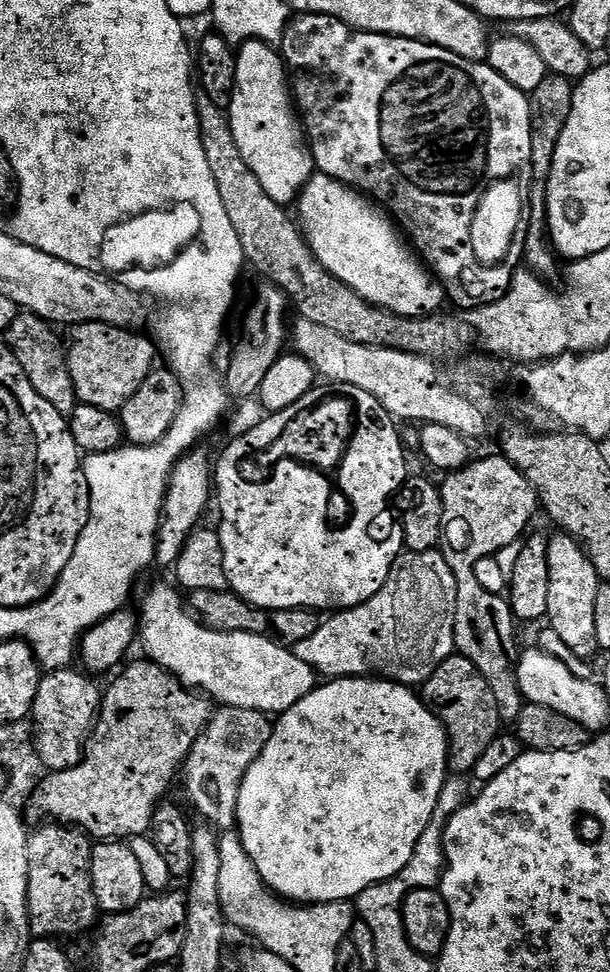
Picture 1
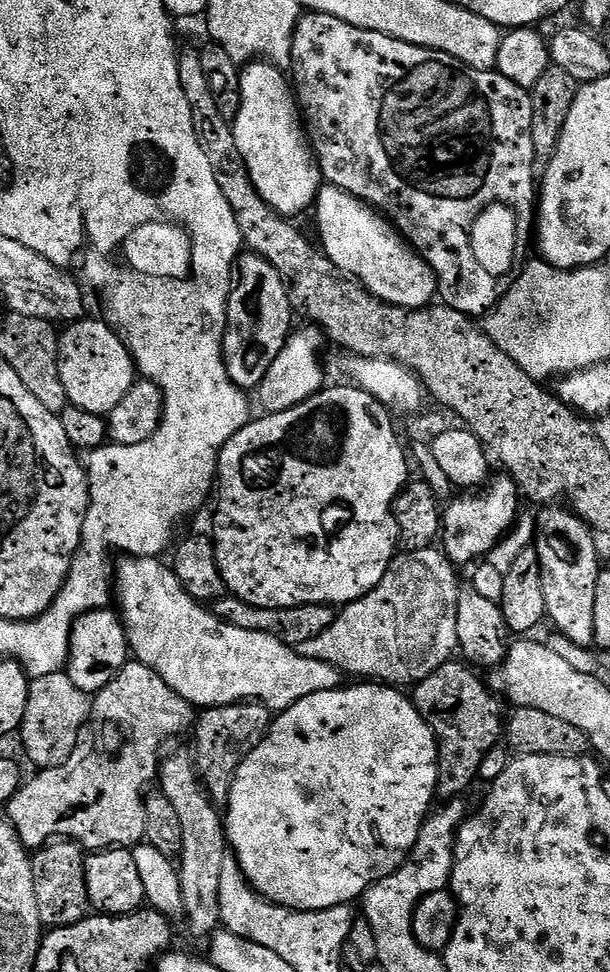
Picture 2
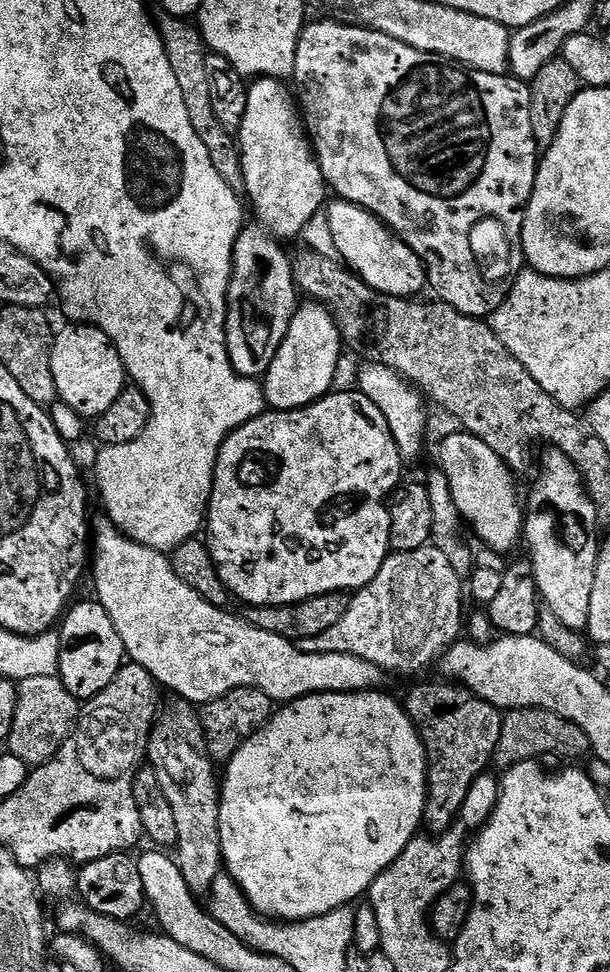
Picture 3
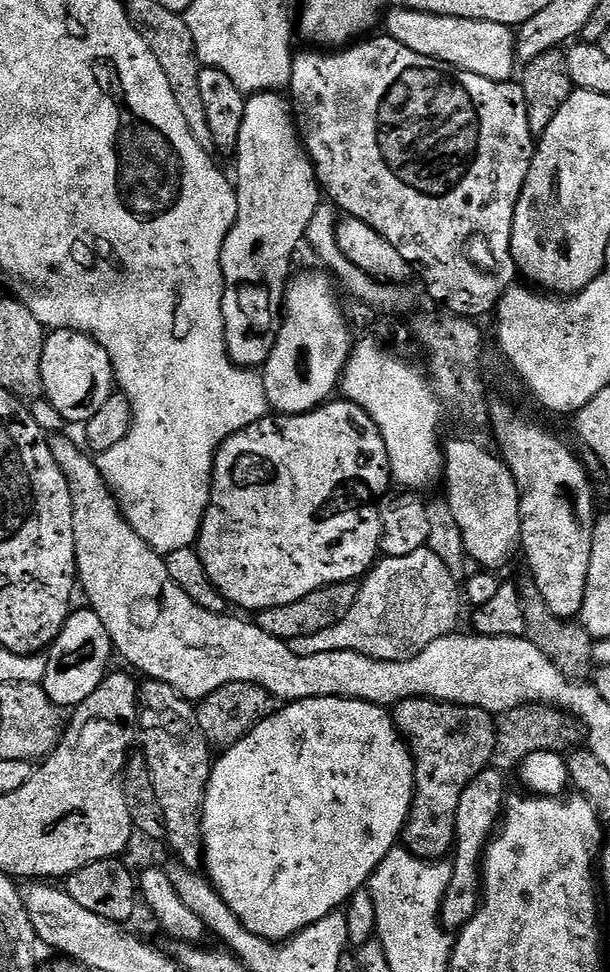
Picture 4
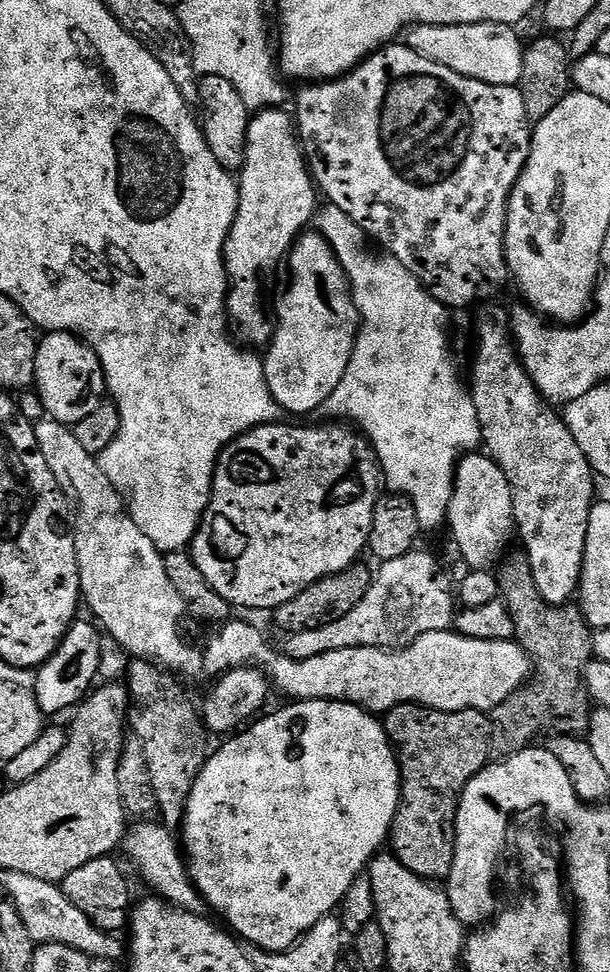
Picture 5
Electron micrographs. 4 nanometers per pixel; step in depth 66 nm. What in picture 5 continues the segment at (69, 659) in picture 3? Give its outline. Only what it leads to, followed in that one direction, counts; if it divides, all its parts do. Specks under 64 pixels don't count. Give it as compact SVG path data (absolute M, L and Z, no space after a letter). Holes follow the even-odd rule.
M73 624L60 648L35 673L34 691L45 717L52 718L67 708L75 709L93 691L100 663L104 660L104 644L100 641L101 629L92 624Z

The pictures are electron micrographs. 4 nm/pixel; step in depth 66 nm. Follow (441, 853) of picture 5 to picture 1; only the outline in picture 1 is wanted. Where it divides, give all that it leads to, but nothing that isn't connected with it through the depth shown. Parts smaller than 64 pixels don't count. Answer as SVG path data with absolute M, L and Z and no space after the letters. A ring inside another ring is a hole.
M454 654L430 674L422 686L422 699L428 708L444 724L448 735L448 766L453 773L468 774L468 771L487 754L500 732L502 721L498 714L498 702L494 690L482 678L478 666L464 656Z

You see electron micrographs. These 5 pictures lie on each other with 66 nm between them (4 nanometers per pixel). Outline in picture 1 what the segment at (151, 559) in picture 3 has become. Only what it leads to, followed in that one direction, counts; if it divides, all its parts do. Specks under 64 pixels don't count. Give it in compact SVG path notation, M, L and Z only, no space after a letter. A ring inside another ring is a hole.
M156 584L144 596L138 607L138 636L144 640L147 659L162 666L181 684L193 689L205 697L211 698L217 705L229 708L245 708L265 714L279 714L290 710L306 694L318 687L318 674L302 658L296 656L291 647L275 644L268 636L259 636L249 632L216 632L207 628L193 613L180 595L179 587L168 584Z

